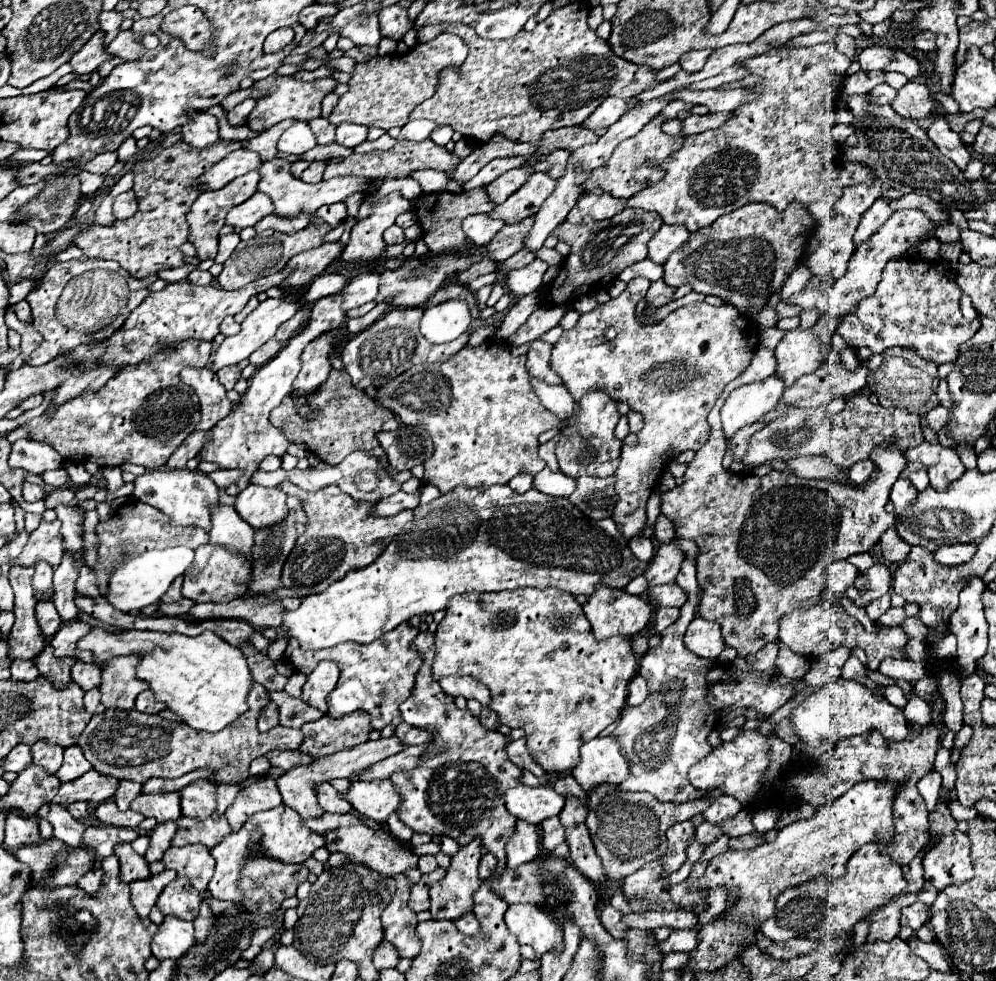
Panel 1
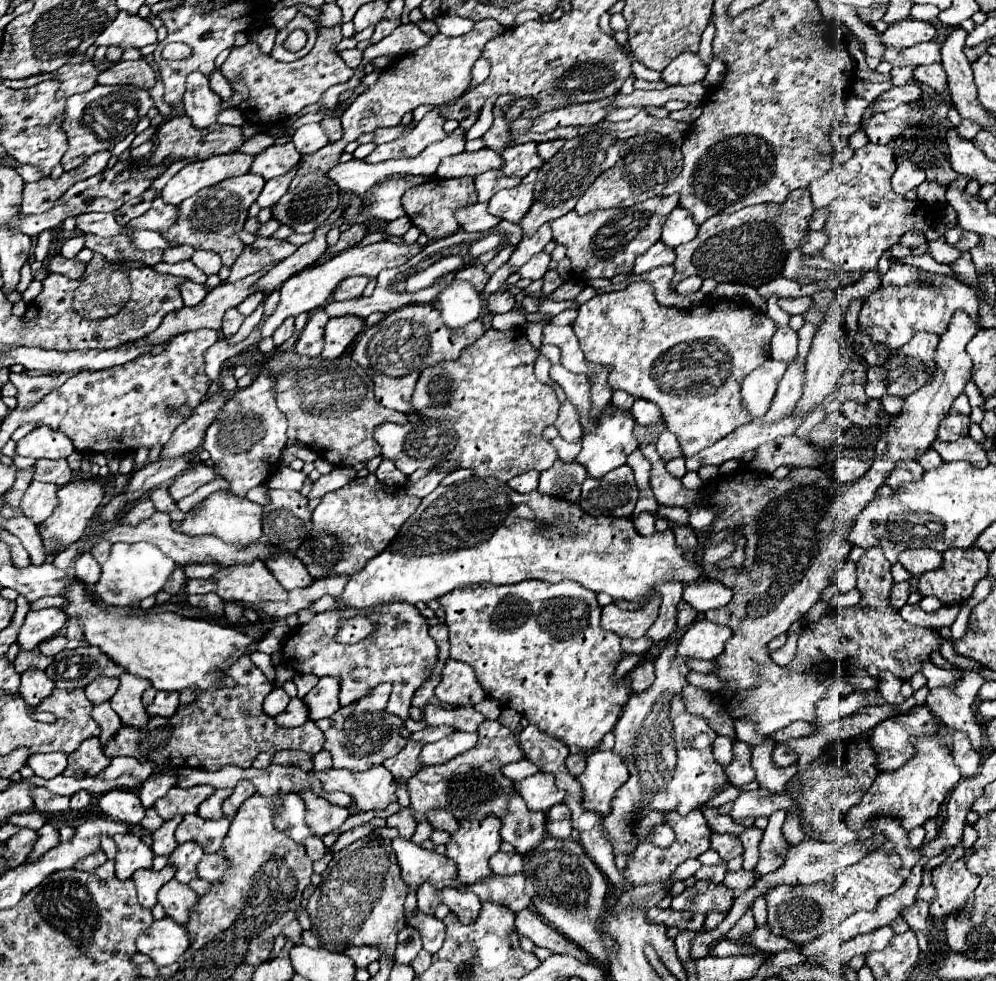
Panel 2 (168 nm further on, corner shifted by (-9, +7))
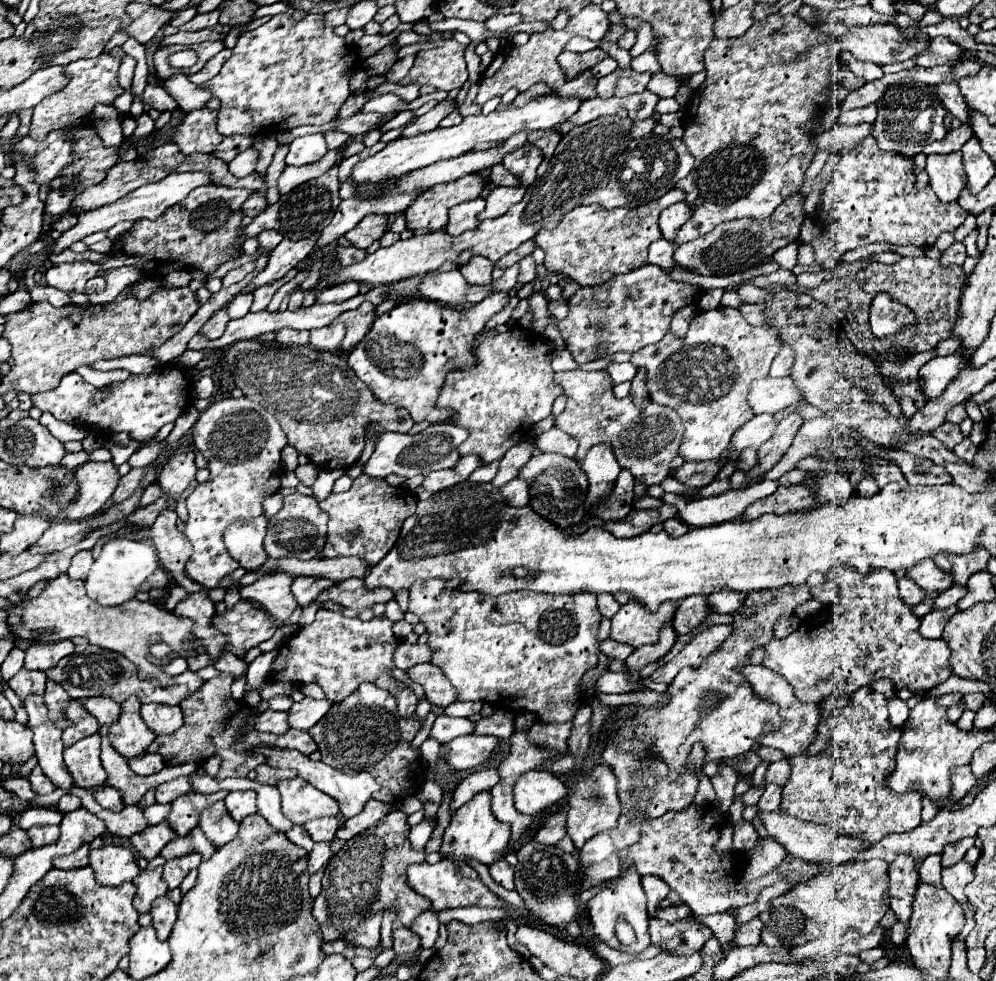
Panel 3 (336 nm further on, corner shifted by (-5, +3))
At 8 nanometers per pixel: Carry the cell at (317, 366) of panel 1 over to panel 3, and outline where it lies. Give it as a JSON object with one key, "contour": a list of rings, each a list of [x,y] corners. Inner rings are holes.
{"contour":[[[363,302],[357,310],[349,310],[349,312],[339,314],[337,320],[343,322],[347,328],[347,334],[345,334],[339,350],[351,350],[367,334],[367,330],[373,326],[375,306],[371,302]]]}

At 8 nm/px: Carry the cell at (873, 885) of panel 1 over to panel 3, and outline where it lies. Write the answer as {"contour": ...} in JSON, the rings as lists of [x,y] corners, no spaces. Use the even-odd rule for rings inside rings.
{"contour":[[[873,858],[863,862],[847,862],[825,870],[807,884],[799,884],[783,896],[771,900],[769,908],[759,916],[763,922],[761,944],[765,946],[801,946],[811,940],[857,930],[869,934],[889,910],[889,866]]]}

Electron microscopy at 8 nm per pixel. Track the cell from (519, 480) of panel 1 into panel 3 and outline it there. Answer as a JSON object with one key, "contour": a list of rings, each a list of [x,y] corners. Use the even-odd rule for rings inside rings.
{"contour":[[[519,478],[507,482],[499,490],[501,490],[501,494],[503,494],[503,498],[505,498],[505,502],[509,506],[521,508],[521,506],[527,506],[529,504],[529,486],[527,486],[527,482],[523,482]]]}

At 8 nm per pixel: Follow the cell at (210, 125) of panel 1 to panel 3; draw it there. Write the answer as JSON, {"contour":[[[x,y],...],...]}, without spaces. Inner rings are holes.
{"contour":[[[173,74],[171,78],[167,78],[163,82],[163,88],[177,102],[177,106],[183,112],[205,108],[205,102],[211,98],[211,92],[207,92],[207,90],[191,84],[185,74]]]}

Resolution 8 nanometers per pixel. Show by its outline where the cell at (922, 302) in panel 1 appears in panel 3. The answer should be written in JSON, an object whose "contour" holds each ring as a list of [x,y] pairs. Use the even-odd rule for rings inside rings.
{"contour":[[[879,294],[871,306],[871,330],[877,338],[885,338],[889,334],[897,334],[903,326],[915,322],[911,310],[897,304],[895,300],[887,298],[887,294]]]}

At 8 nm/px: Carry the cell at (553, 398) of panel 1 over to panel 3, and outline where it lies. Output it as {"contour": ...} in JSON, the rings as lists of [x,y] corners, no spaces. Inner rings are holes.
{"contour":[[[553,426],[549,432],[543,432],[535,438],[535,448],[545,454],[563,454],[567,458],[573,458],[577,450],[577,442],[575,438],[563,434],[559,428]]]}

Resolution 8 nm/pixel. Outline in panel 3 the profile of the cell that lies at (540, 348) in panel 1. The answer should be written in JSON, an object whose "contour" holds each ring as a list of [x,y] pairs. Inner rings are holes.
{"contour":[[[569,370],[557,372],[555,382],[563,386],[567,396],[565,410],[555,418],[555,426],[579,442],[575,462],[583,460],[595,444],[615,444],[617,442],[617,462],[621,468],[631,470],[635,480],[641,480],[645,486],[661,484],[671,472],[671,460],[679,454],[679,444],[683,438],[681,418],[667,406],[655,404],[649,398],[641,406],[635,406],[631,396],[615,398],[611,376],[605,370],[585,372]]]}

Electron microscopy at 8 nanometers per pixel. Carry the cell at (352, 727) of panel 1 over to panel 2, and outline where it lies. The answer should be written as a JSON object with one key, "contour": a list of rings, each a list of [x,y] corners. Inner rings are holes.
{"contour":[[[379,684],[375,686],[375,690],[371,690],[371,694],[367,694],[367,698],[359,698],[359,702],[355,702],[353,706],[341,708],[333,716],[315,722],[319,730],[323,730],[325,734],[323,748],[331,752],[333,768],[363,772],[403,750],[403,738],[399,736],[403,720],[385,710],[389,694],[391,694],[391,684]]]}

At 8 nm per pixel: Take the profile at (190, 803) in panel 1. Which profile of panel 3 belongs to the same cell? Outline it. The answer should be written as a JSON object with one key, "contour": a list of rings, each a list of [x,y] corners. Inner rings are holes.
{"contour":[[[215,802],[207,810],[203,810],[199,828],[205,832],[205,836],[217,848],[221,848],[221,846],[225,846],[227,842],[231,842],[237,836],[239,822],[235,822],[231,818],[231,814],[227,814],[227,808],[225,808],[223,802]]]}

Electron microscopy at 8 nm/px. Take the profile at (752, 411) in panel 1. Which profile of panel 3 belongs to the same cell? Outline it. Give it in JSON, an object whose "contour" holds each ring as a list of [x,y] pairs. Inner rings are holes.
{"contour":[[[789,376],[785,378],[761,378],[751,384],[751,394],[749,394],[749,404],[755,414],[775,414],[781,412],[789,406],[795,406],[803,400],[801,392],[793,384]]]}

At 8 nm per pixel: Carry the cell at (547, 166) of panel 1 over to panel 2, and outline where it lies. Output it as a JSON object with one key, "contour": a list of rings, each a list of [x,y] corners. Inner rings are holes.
{"contour":[[[551,140],[551,142],[541,142],[541,144],[537,144],[539,156],[541,156],[543,160],[551,160],[551,158],[557,154],[557,150],[559,150],[559,148],[563,148],[563,144],[565,144],[565,140]]]}

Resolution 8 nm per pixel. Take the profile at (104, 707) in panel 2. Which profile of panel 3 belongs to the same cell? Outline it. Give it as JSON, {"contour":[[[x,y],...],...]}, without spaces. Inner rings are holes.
{"contour":[[[99,728],[99,732],[103,734],[101,762],[107,772],[107,782],[109,782],[109,786],[113,786],[121,792],[125,806],[137,806],[139,798],[151,786],[159,786],[159,784],[163,784],[171,778],[177,778],[177,776],[189,776],[197,770],[195,762],[189,762],[189,764],[179,764],[179,766],[165,766],[165,770],[155,776],[139,776],[129,768],[127,760],[119,752],[111,750],[111,746],[107,742],[107,728]]]}

